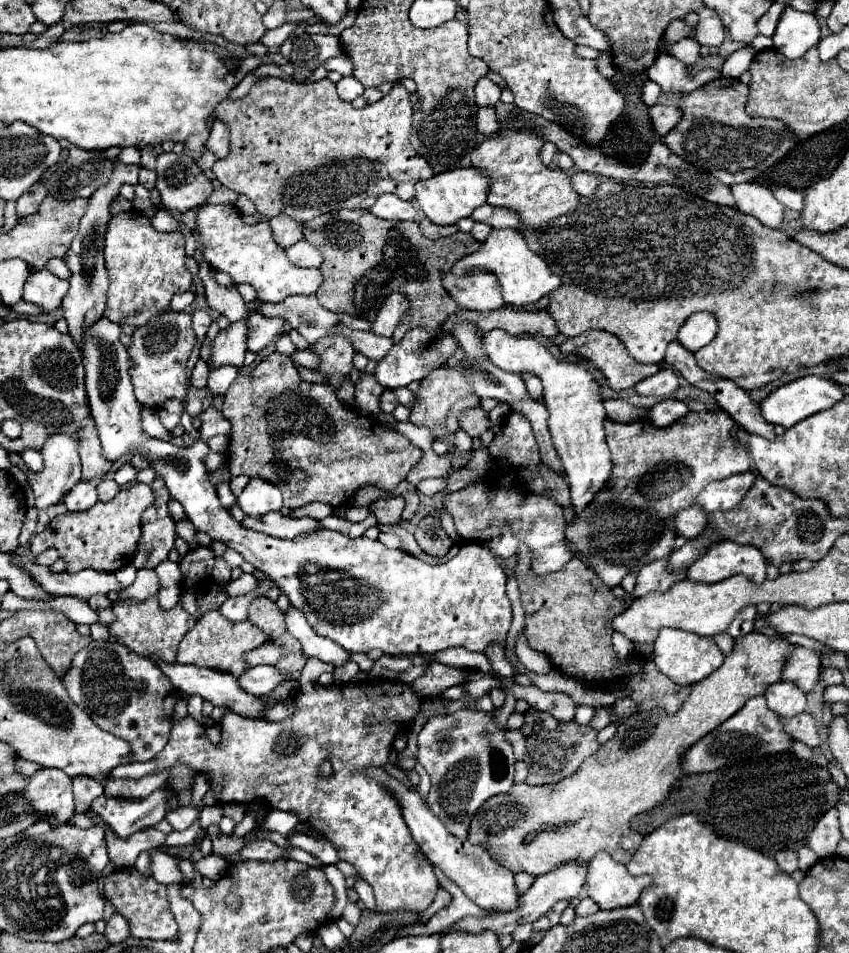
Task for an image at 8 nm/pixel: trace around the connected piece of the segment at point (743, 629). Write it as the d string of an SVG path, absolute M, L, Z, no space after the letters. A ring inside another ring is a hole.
M749 605L749 607L741 609L741 611L737 613L737 617L733 619L733 623L729 625L727 633L729 633L731 637L735 637L735 639L751 633L751 631L753 631L755 617L757 617L757 607L755 607L755 605Z

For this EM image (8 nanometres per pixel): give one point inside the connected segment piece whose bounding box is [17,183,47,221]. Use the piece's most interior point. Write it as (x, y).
(28, 204)

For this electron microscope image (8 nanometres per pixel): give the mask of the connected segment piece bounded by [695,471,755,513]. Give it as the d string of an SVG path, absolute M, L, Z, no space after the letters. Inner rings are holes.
M751 471L731 475L727 479L711 481L705 489L701 489L701 493L695 499L695 505L703 507L707 513L713 513L717 509L733 509L733 505L741 501L741 497L745 495L745 489L749 489L753 481L755 481L755 475Z

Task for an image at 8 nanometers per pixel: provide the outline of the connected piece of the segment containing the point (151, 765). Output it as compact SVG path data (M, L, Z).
M151 759L146 762L134 762L131 764L123 764L117 766L113 771L111 771L110 778L132 778L140 779L143 776L151 774L156 770L156 765L154 760Z

